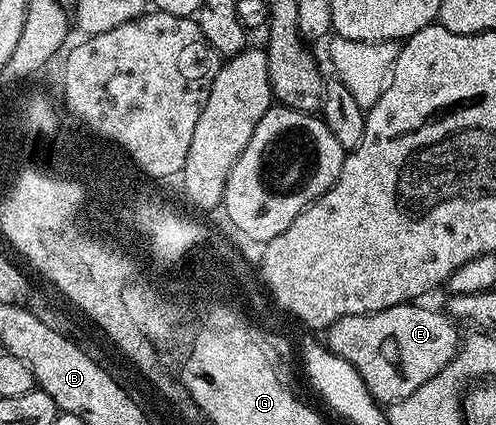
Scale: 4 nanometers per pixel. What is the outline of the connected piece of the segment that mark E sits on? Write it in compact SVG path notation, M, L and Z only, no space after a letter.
M406 304L383 308L370 314L343 316L335 320L324 331L323 342L335 356L342 357L359 372L367 390L378 404L392 404L399 400L407 400L411 392L415 392L427 380L441 373L441 369L457 354L459 334L458 323L448 313L428 310L421 304Z

